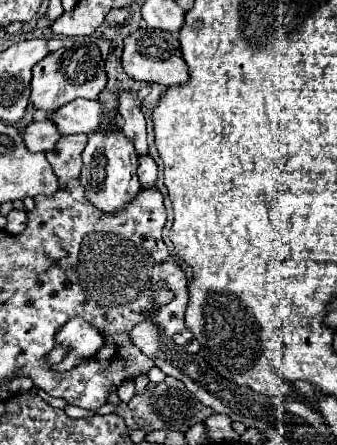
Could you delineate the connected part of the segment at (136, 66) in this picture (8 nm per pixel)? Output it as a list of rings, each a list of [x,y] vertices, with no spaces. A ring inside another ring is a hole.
[[[139,28],[129,38],[125,38],[125,50],[123,50],[121,62],[123,62],[123,70],[133,80],[155,82],[155,84],[163,84],[167,88],[185,84],[189,80],[189,70],[181,56],[179,40],[173,34],[145,34],[145,28]]]

